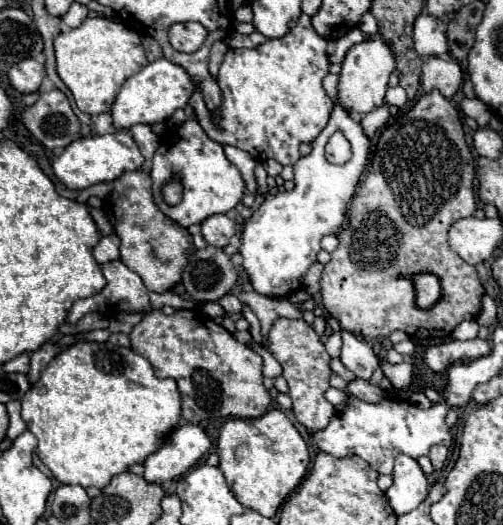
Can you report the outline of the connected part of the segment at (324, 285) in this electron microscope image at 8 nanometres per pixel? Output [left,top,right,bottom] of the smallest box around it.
[321,91,485,337]

